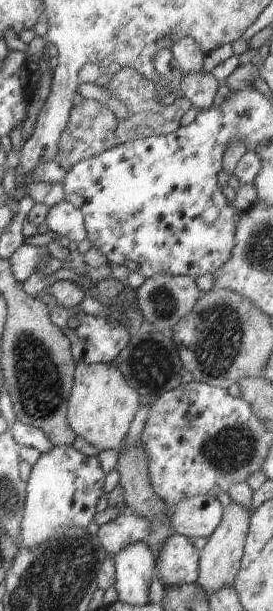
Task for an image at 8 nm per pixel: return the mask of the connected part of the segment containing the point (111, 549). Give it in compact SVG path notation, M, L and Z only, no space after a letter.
M128 511L98 530L98 539L109 557L131 543L146 542L151 533L151 525L145 517Z

